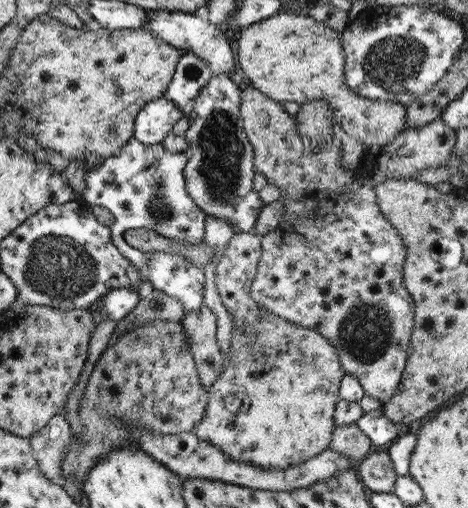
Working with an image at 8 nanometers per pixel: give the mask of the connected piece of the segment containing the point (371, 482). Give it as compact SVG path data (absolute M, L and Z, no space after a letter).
M374 450L358 465L358 477L368 492L392 492L394 472L389 455L384 450Z

